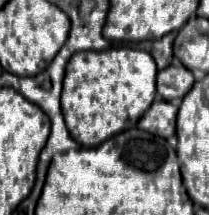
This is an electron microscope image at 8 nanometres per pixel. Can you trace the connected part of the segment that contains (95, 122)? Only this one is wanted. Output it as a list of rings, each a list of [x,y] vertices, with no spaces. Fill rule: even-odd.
[[[130,47],[74,53],[66,65],[62,87],[62,115],[66,127],[82,147],[96,147],[112,135],[134,127],[156,95],[156,63],[150,53]]]

